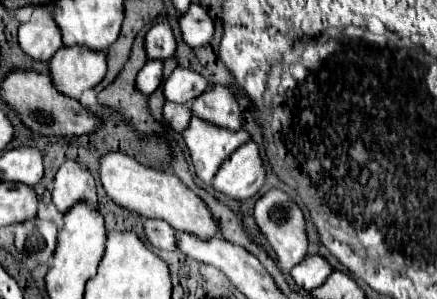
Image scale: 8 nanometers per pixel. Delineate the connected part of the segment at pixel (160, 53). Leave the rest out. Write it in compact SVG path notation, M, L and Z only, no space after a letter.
M167 22L155 24L147 32L145 50L147 50L147 58L159 58L159 60L171 58L177 50L177 40L175 40L173 28Z

